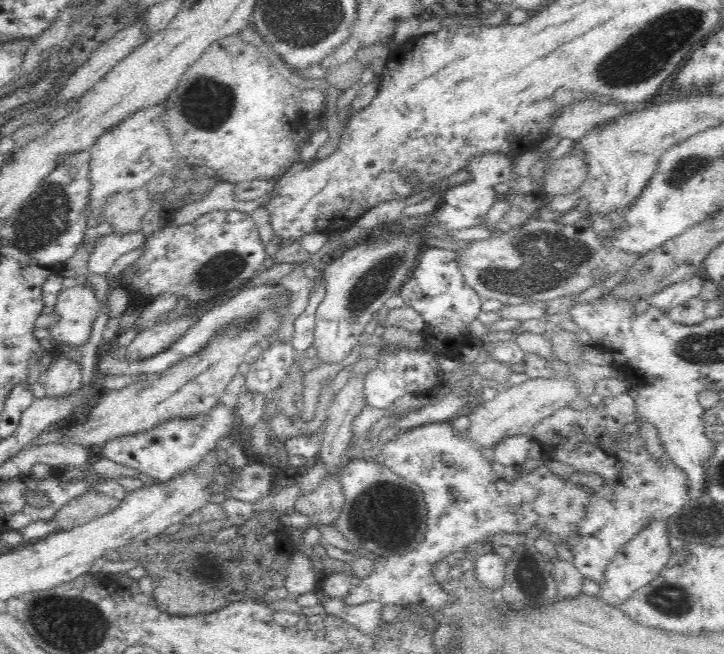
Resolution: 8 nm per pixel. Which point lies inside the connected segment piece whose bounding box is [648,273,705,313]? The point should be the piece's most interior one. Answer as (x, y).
(691, 287)

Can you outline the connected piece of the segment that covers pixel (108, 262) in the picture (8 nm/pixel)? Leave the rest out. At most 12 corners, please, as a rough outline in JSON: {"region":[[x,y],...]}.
{"region":[[108,234],[99,239],[88,262],[92,273],[106,275],[116,260],[147,238]]}

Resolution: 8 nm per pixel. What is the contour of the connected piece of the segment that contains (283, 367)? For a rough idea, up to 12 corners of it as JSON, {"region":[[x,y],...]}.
{"region":[[275,338],[249,365],[247,392],[278,391],[300,359],[290,341]]}

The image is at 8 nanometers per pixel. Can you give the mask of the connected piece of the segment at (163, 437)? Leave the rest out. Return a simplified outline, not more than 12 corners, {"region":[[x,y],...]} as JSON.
{"region":[[220,402],[106,441],[97,456],[165,482],[234,432]]}

